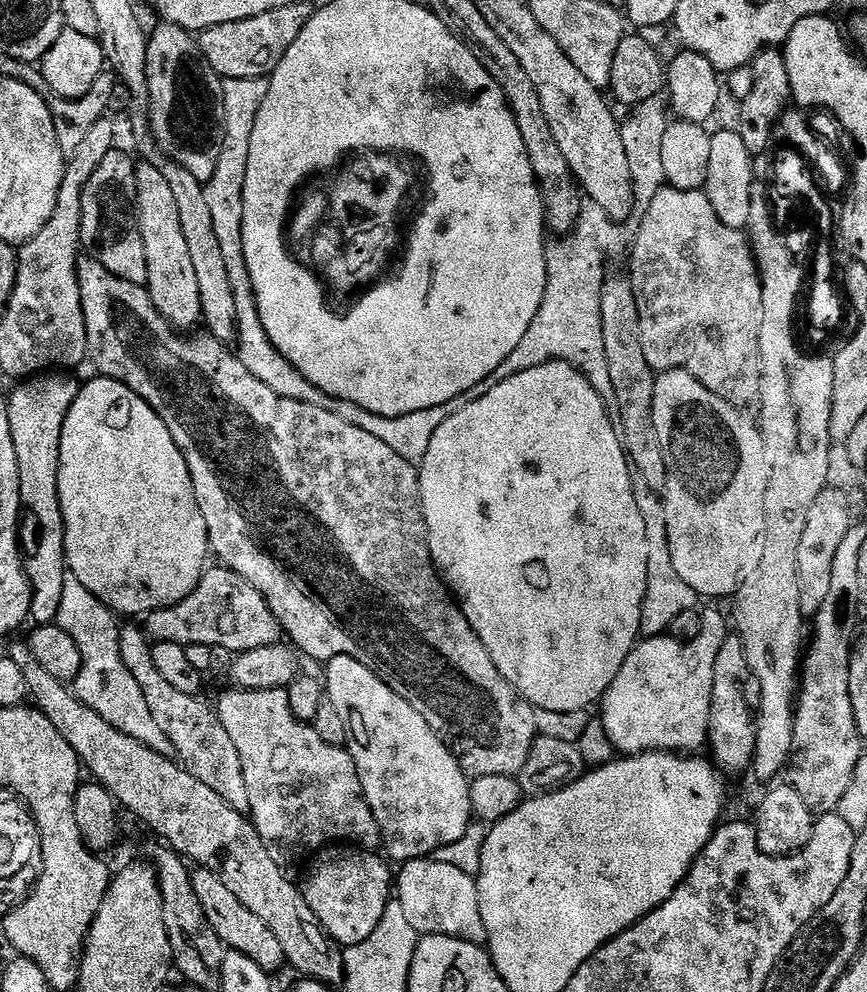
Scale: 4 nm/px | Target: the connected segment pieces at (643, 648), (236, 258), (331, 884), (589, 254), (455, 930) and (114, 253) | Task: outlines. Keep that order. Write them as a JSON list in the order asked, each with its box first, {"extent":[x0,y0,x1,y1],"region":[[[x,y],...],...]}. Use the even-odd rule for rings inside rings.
[{"extent":[602,609,730,754],"region":[[[703,609],[698,638],[681,642],[671,634],[641,639],[602,697],[604,729],[617,753],[696,754],[707,745],[714,690],[714,658],[730,634],[730,624],[714,609]]]},{"extent":[204,78,457,465],"region":[[[234,78],[223,81],[225,106],[225,136],[222,138],[222,152],[214,174],[204,184],[206,203],[210,209],[214,231],[218,233],[218,243],[222,249],[222,262],[226,262],[226,271],[230,274],[230,287],[234,290],[234,307],[238,310],[236,323],[235,347],[238,349],[240,361],[258,378],[258,382],[270,386],[274,394],[282,398],[290,398],[307,404],[317,404],[328,408],[338,418],[346,418],[346,422],[354,422],[354,426],[362,426],[366,434],[374,434],[374,438],[386,442],[390,450],[402,454],[406,462],[420,465],[426,458],[426,450],[430,446],[430,438],[434,438],[434,430],[456,413],[457,401],[451,400],[442,406],[434,406],[430,410],[414,410],[414,414],[402,414],[398,418],[386,418],[378,414],[370,414],[370,410],[362,410],[362,406],[354,406],[345,400],[333,400],[322,390],[318,390],[270,342],[266,330],[262,326],[262,318],[258,314],[256,295],[250,282],[250,274],[246,270],[246,250],[242,250],[242,202],[244,201],[244,179],[246,178],[246,162],[250,162],[250,138],[254,135],[254,118],[258,118],[258,110],[262,102],[266,102],[268,80],[265,78]]]},{"extent":[302,846,394,946],"region":[[[356,846],[325,847],[315,853],[314,859],[311,861],[311,863],[313,862],[312,869],[308,872],[308,881],[302,884],[306,902],[310,906],[310,910],[314,910],[320,927],[341,946],[357,944],[370,938],[370,934],[374,934],[374,930],[388,905],[390,899],[388,887],[391,884],[393,887],[394,876],[393,873],[392,876],[388,873],[387,866],[389,867],[389,865],[383,859],[380,861],[376,855],[375,851],[361,850]]]},{"extent":[493,202,624,393],"region":[[[591,202],[585,203],[580,210],[580,217],[575,228],[567,237],[547,249],[548,277],[546,294],[530,330],[514,346],[514,354],[494,370],[493,381],[505,380],[522,370],[530,370],[539,364],[551,360],[561,360],[575,364],[599,393],[605,391],[608,382],[606,350],[602,346],[602,298],[600,291],[604,285],[608,259],[616,256],[624,248],[624,232],[619,223],[610,219],[602,206]],[[605,267],[605,268],[604,268]]]},{"extent":[398,858,488,945],"region":[[[425,858],[422,860],[405,860],[402,867],[404,868],[398,872],[398,888],[400,884],[400,893],[398,899],[402,910],[406,913],[406,918],[410,922],[410,926],[414,926],[414,930],[420,936],[449,936],[450,938],[462,938],[462,942],[470,942],[471,944],[483,945],[488,939],[486,934],[486,926],[482,922],[482,910],[478,902],[478,886],[476,885],[476,877],[466,874],[462,870],[458,870],[458,866],[446,866],[446,862],[438,862],[435,858]]]},{"extent":[80,150,147,285],"region":[[[114,150],[102,158],[98,170],[90,174],[90,182],[86,182],[86,190],[82,194],[82,226],[80,227],[80,243],[85,253],[91,254],[106,266],[118,278],[131,284],[147,285],[146,246],[142,242],[140,222],[136,213],[136,164],[126,153]]]}]

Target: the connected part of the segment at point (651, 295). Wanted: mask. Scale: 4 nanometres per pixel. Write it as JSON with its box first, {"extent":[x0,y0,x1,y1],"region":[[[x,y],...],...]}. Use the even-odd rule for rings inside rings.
{"extent":[630,186,764,410],"region":[[[665,186],[656,191],[647,201],[648,209],[644,212],[644,221],[636,232],[636,245],[632,248],[632,272],[630,279],[634,286],[634,298],[638,302],[638,318],[642,326],[642,351],[646,353],[646,362],[650,362],[653,372],[669,372],[678,370],[689,372],[710,394],[718,394],[730,406],[741,410],[755,409],[760,402],[764,377],[760,365],[760,332],[762,324],[762,288],[759,269],[752,252],[752,246],[748,243],[748,237],[739,228],[726,226],[718,214],[714,214],[714,206],[710,206],[710,198],[704,190],[678,190],[671,186]]]}

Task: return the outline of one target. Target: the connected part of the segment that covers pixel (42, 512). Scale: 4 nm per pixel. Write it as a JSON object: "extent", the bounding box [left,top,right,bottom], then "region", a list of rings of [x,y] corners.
{"extent":[8,370,82,625],"region":[[[49,370],[43,374],[37,374],[31,378],[24,378],[19,381],[16,389],[8,392],[8,409],[10,410],[10,434],[14,434],[14,450],[18,453],[18,478],[20,479],[20,522],[18,531],[20,534],[20,550],[24,562],[24,573],[32,587],[32,608],[30,620],[33,625],[53,623],[58,614],[58,606],[62,606],[62,582],[66,575],[66,561],[64,559],[64,515],[60,505],[58,494],[58,470],[60,469],[60,447],[62,446],[62,426],[66,422],[66,414],[70,414],[70,406],[74,406],[74,398],[78,398],[82,385],[72,374],[64,370]]]}

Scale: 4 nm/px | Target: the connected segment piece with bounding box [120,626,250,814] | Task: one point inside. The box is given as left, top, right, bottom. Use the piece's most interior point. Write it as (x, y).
(203, 748)

